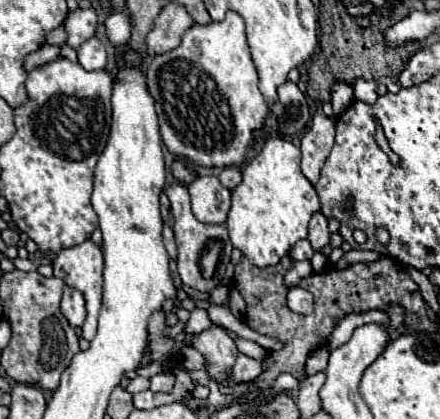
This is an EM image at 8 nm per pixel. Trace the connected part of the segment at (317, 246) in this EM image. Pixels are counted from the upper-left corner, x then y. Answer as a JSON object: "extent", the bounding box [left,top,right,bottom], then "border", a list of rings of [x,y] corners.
{"extent":[308,212,330,252],"border":[[[316,212],[310,220],[310,228],[308,228],[308,240],[312,244],[312,248],[316,252],[320,252],[328,242],[330,242],[330,232],[328,232],[328,220],[322,212]]]}

